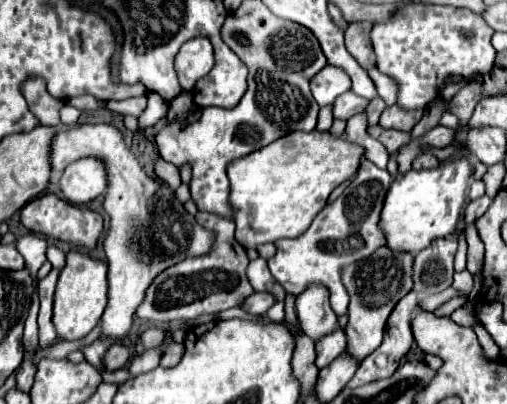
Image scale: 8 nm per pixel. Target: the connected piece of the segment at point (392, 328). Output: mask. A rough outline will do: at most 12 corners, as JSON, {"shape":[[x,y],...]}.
{"shape":[[418,292],[390,314],[378,350],[348,382],[358,388],[388,378],[410,350]]}

